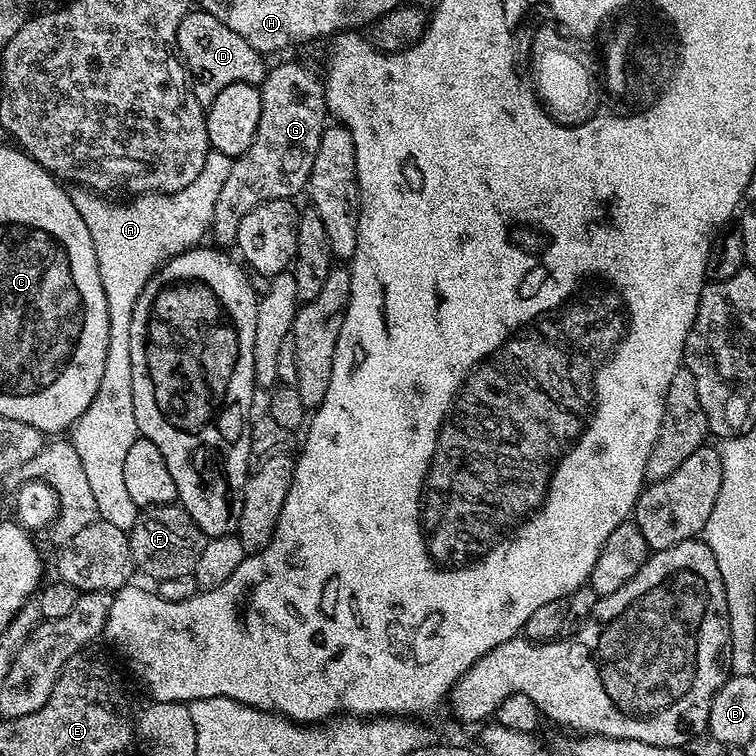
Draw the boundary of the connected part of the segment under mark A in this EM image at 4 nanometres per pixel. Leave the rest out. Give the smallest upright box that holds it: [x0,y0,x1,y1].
[70,150,233,533]

